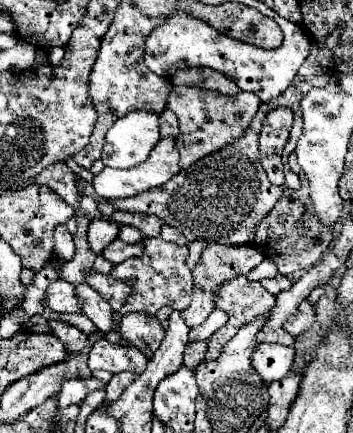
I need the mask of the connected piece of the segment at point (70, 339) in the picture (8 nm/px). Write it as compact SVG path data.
M48 319L48 327L64 343L64 347L66 347L68 353L76 355L76 353L80 353L84 349L84 345L86 345L86 333L82 333L78 327L62 323L62 321L56 321L56 319Z

